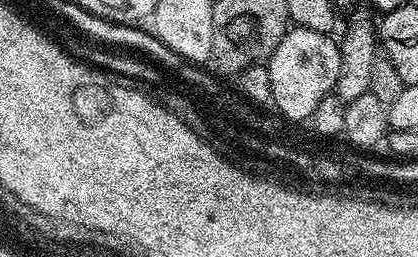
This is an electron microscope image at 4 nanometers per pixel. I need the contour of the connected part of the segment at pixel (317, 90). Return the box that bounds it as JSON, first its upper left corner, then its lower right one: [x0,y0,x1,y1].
[266,27,341,122]

